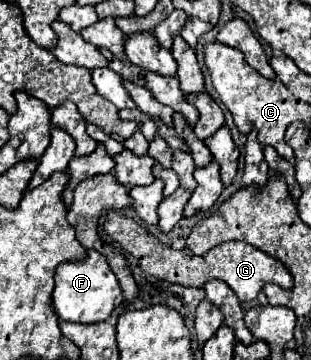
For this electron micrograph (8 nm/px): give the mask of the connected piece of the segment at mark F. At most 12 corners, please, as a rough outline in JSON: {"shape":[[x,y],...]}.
{"shape":[[88,250],[56,268],[58,320],[106,320],[122,296],[106,258]]}

